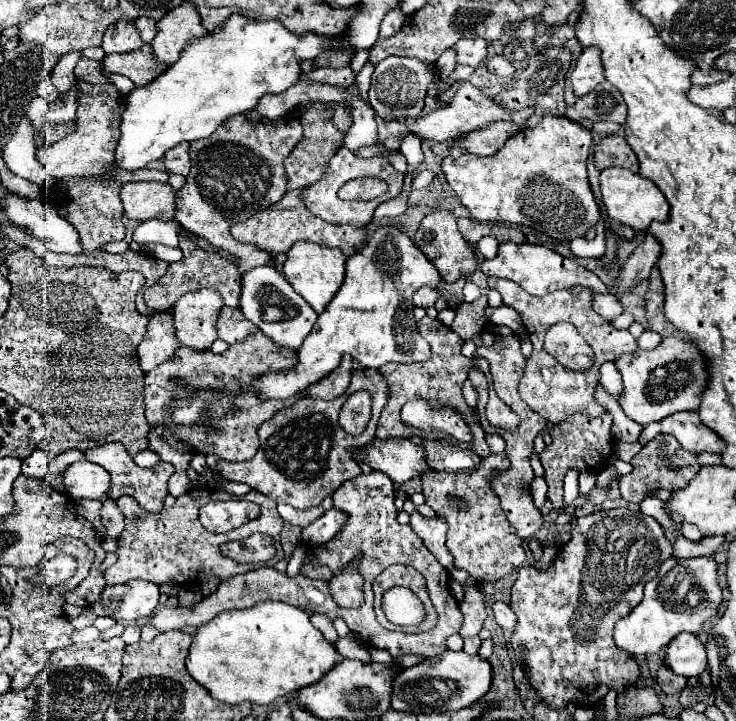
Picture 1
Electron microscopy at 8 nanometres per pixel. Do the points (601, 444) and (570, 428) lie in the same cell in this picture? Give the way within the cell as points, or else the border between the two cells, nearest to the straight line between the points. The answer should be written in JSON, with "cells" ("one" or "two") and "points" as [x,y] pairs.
{"cells":"one","points":[[585,445]]}

